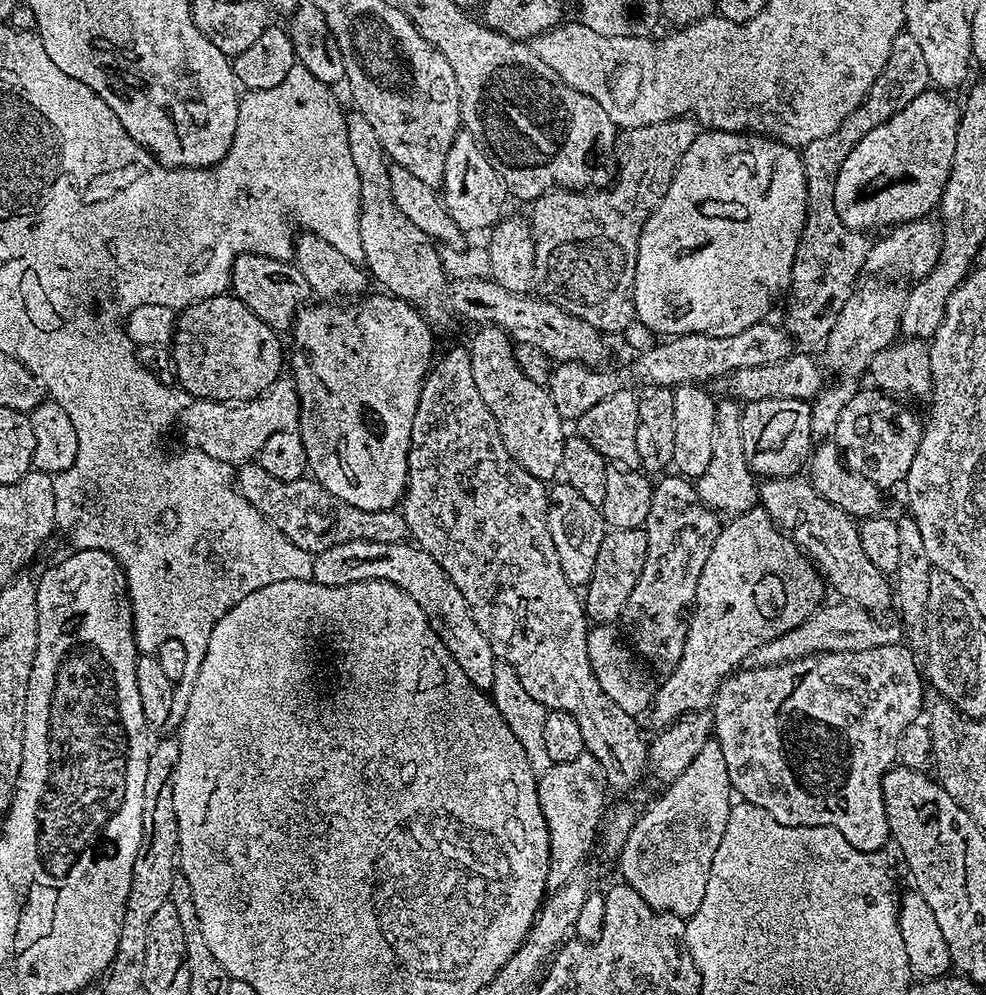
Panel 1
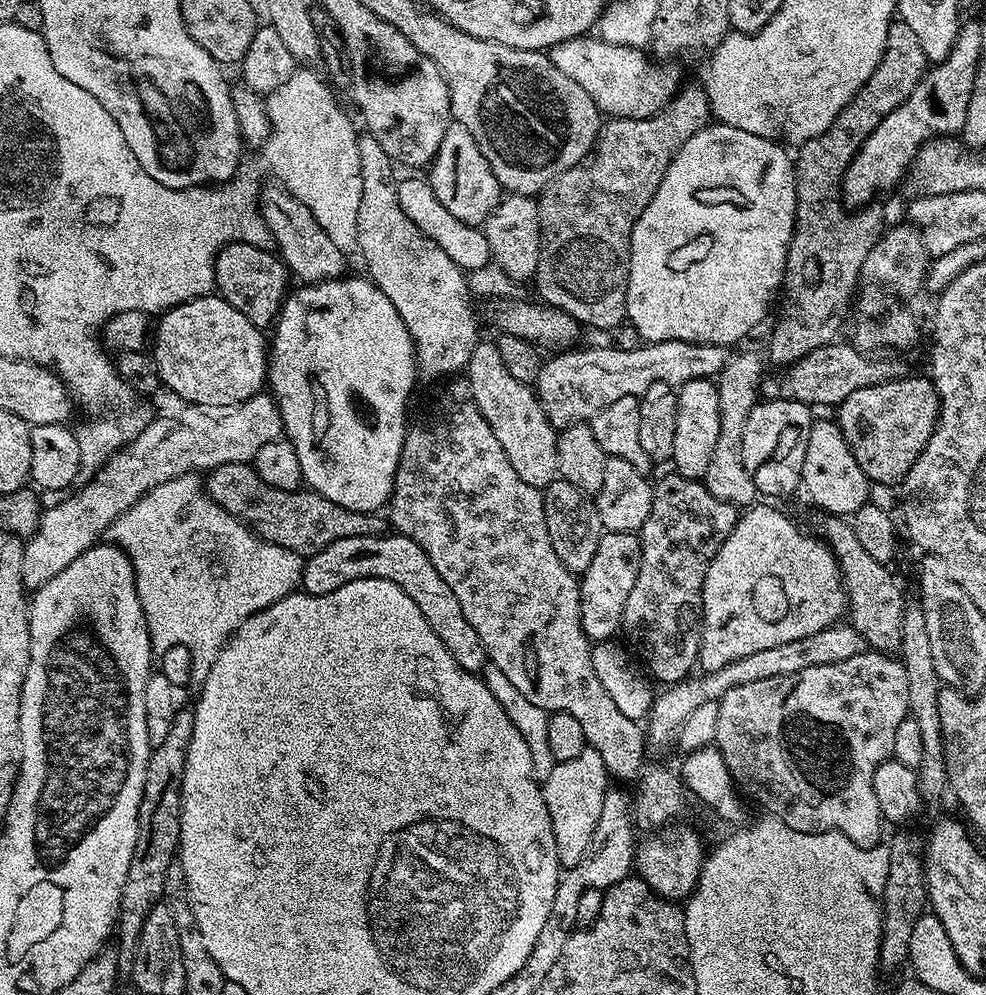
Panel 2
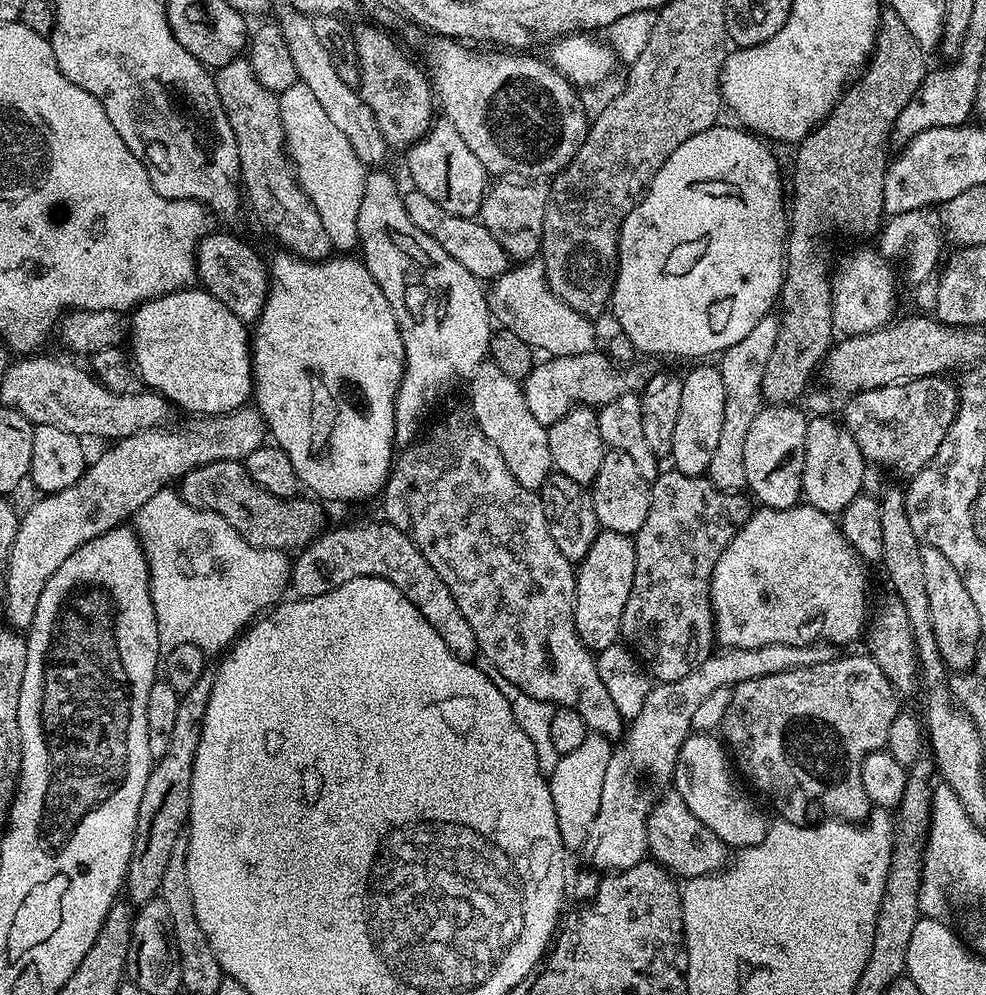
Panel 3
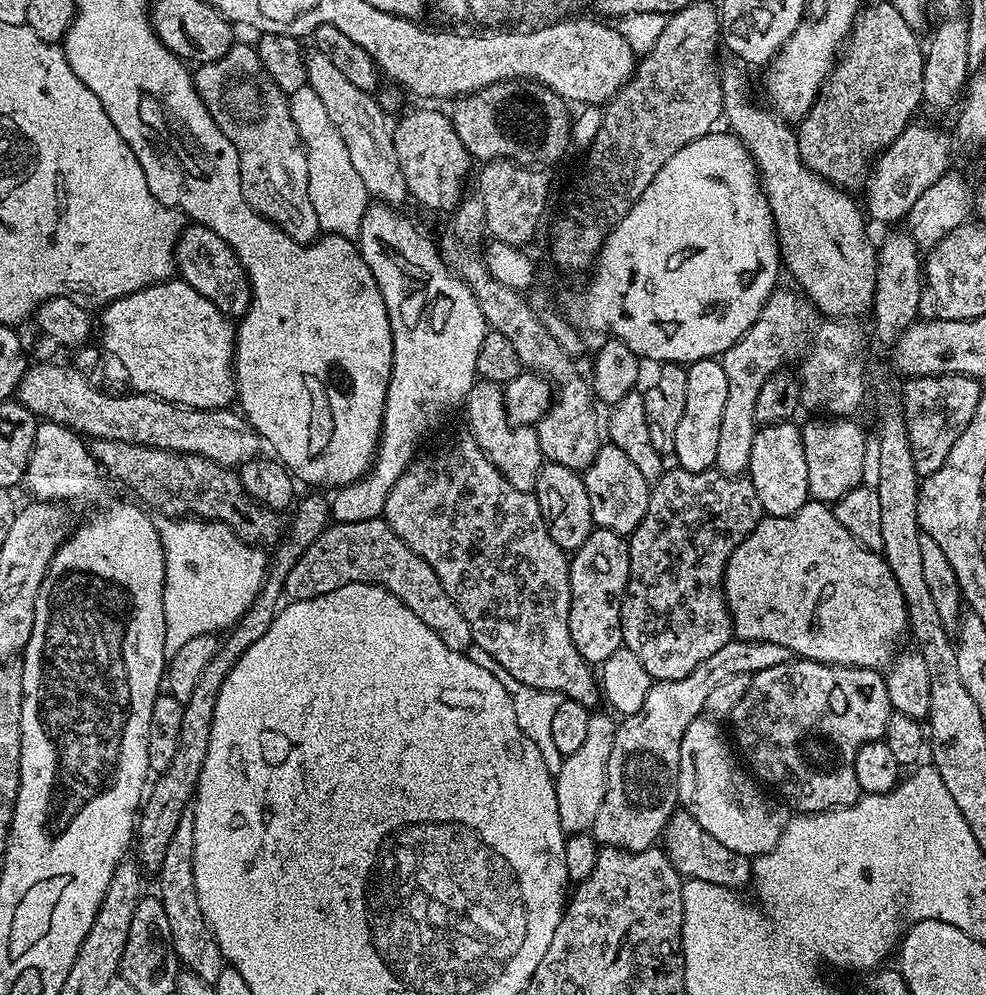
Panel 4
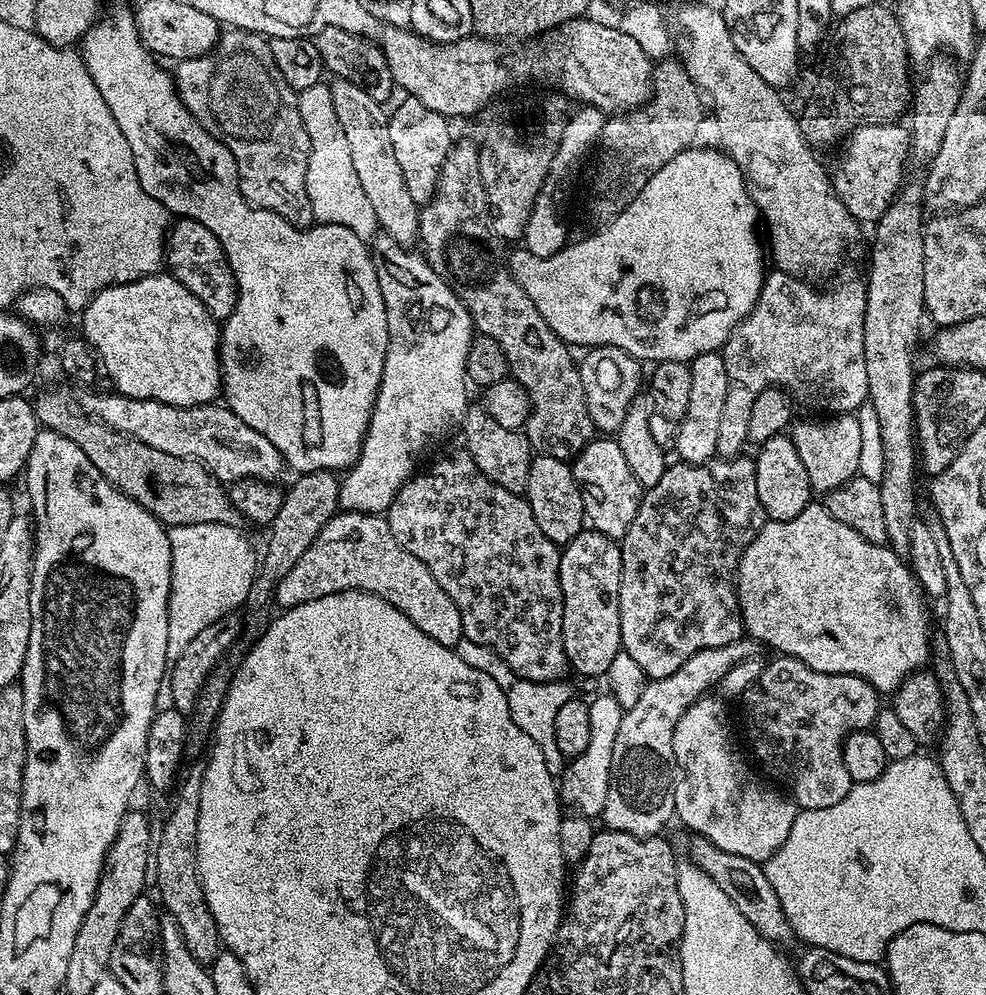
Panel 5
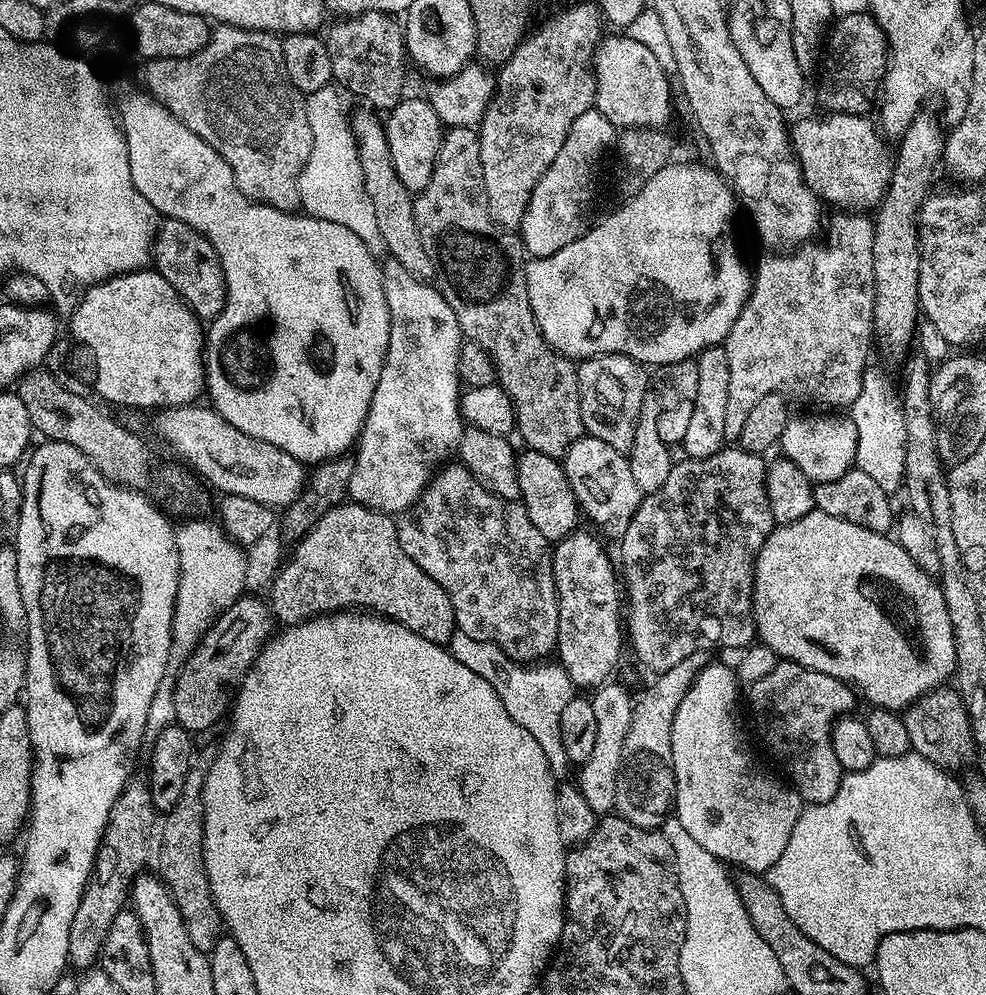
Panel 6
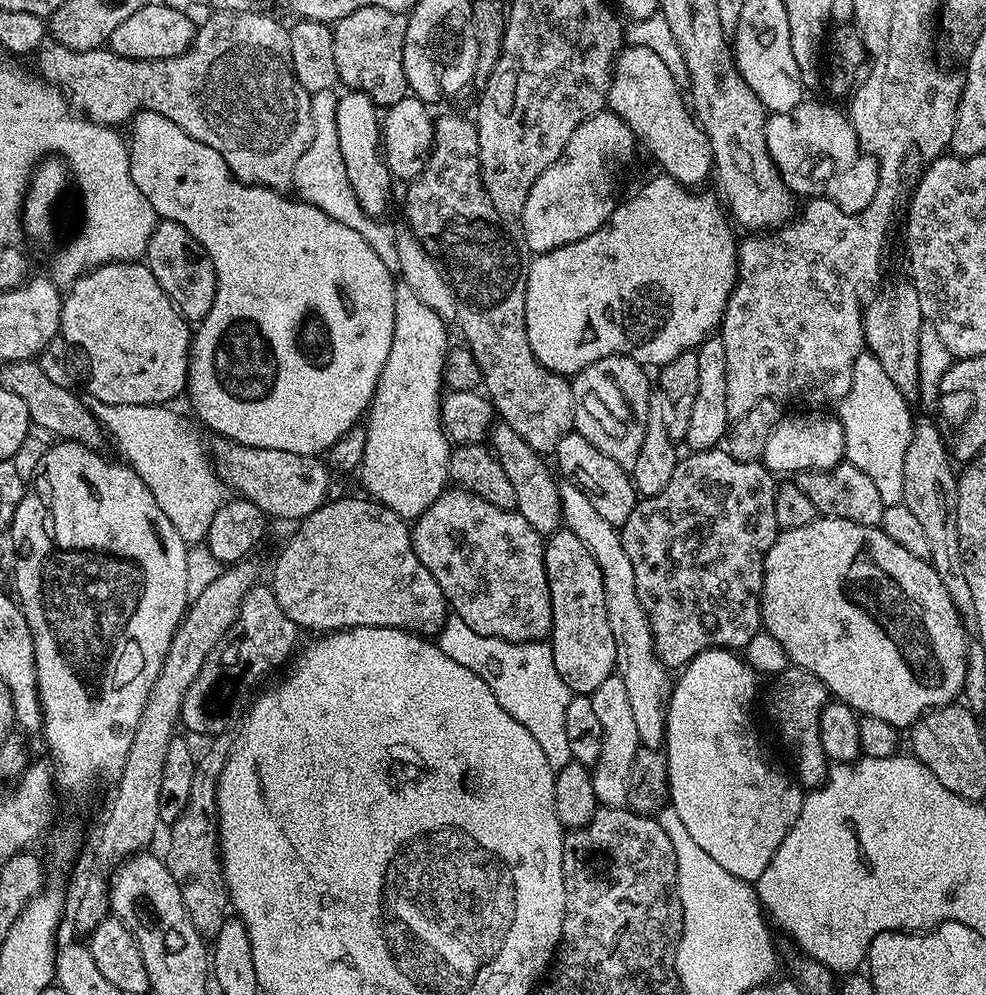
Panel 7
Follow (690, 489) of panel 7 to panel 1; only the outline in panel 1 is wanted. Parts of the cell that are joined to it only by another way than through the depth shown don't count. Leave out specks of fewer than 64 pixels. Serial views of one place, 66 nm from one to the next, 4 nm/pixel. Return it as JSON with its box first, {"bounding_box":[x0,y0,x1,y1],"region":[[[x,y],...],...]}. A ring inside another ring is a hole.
{"bounding_box":[619,474,722,674],"region":[[[668,474],[660,479],[655,481],[650,514],[646,514],[643,527],[644,533],[648,535],[646,566],[642,566],[642,574],[638,574],[638,583],[634,585],[630,598],[626,598],[626,610],[621,614],[619,623],[624,624],[622,632],[633,653],[645,665],[653,664],[660,674],[667,674],[674,670],[674,666],[678,666],[682,658],[686,613],[696,599],[696,587],[698,578],[702,574],[702,566],[706,566],[706,558],[710,558],[710,550],[720,533],[722,524],[721,521],[716,521],[719,520],[717,513],[704,507],[697,500],[693,481],[679,474]]]}

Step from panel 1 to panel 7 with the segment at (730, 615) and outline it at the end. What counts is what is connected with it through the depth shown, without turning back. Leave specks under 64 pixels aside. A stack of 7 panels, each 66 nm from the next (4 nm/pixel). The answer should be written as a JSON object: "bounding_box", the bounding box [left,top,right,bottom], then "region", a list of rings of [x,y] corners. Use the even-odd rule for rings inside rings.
{"bounding_box":[760,516,970,730],"region":[[[820,516],[806,526],[783,529],[777,535],[774,546],[770,546],[770,550],[764,556],[760,622],[763,631],[778,638],[778,642],[782,642],[782,650],[786,650],[789,661],[795,667],[805,668],[810,674],[817,676],[835,699],[849,704],[860,716],[882,718],[882,722],[890,722],[890,726],[898,730],[907,729],[915,724],[919,716],[931,712],[933,708],[953,703],[963,693],[970,643],[970,637],[964,633],[966,627],[964,617],[954,606],[954,598],[950,598],[942,578],[938,578],[938,570],[934,570],[931,562],[914,558],[910,550],[902,550],[902,546],[898,546],[898,542],[894,542],[878,526],[871,528],[862,526],[858,522],[846,522],[842,518]]]}

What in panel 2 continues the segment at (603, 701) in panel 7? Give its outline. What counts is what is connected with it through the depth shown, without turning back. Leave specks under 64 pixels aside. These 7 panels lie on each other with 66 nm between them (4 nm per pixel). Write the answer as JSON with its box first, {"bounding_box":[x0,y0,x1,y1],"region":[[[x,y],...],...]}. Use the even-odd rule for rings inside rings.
{"bounding_box":[542,747,610,870],"region":[[[587,747],[578,754],[578,758],[570,758],[570,762],[558,762],[550,770],[550,774],[542,781],[544,789],[544,801],[546,810],[550,810],[550,826],[554,826],[554,842],[558,846],[558,858],[561,869],[567,870],[576,866],[579,860],[591,846],[594,838],[595,828],[598,826],[599,818],[602,815],[602,806],[610,791],[610,773],[606,762],[602,762],[602,754],[598,750]]]}

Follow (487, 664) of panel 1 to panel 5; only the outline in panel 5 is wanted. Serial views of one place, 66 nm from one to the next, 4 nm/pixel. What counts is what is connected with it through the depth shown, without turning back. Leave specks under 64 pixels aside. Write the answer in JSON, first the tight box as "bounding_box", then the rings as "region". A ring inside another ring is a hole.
{"bounding_box":[275,511,464,650],"region":[[[337,511],[330,522],[322,526],[318,538],[310,542],[310,550],[306,550],[306,554],[302,554],[302,558],[298,558],[298,563],[290,569],[290,574],[278,582],[275,603],[281,609],[293,608],[318,598],[326,598],[326,594],[338,594],[346,590],[369,592],[390,602],[390,606],[402,610],[402,614],[406,614],[406,618],[410,618],[410,622],[414,622],[422,634],[430,634],[430,638],[442,646],[454,650],[464,639],[462,614],[458,614],[458,606],[454,606],[454,602],[450,602],[450,594],[438,586],[438,578],[434,578],[434,574],[430,574],[430,570],[426,570],[426,566],[418,562],[410,550],[398,546],[398,538],[390,534],[390,526],[383,515],[367,516],[364,512]]]}

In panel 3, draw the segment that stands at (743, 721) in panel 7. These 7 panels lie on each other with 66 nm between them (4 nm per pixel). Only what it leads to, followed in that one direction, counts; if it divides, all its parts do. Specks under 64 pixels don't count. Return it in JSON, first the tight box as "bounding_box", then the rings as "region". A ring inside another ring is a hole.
{"bounding_box":[674,732,770,849],"region":[[[696,732],[685,738],[677,758],[674,790],[682,802],[690,806],[690,814],[694,814],[702,826],[714,830],[714,834],[718,834],[720,841],[727,844],[729,849],[749,848],[768,836],[770,820],[760,813],[759,806],[740,789],[741,781],[730,763],[729,753],[725,745],[714,737],[707,732]]]}

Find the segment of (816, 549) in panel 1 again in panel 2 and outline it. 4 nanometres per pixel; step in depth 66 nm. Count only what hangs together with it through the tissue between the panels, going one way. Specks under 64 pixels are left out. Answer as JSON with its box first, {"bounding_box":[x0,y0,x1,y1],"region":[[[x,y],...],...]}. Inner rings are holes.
{"bounding_box":[819,515,906,654],"region":[[[825,515],[820,524],[819,535],[828,549],[836,556],[840,567],[840,579],[844,582],[846,608],[852,617],[850,623],[858,630],[869,649],[885,654],[897,651],[902,642],[902,614],[906,593],[900,589],[898,581],[892,577],[892,568],[870,558],[870,553],[858,543],[851,523],[842,516]]]}

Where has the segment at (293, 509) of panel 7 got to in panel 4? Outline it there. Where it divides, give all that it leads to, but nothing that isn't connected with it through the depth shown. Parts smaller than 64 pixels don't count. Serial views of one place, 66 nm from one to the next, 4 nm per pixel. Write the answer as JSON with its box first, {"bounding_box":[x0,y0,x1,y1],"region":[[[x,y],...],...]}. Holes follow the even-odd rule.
{"bounding_box":[16,363,259,468],"region":[[[33,363],[20,379],[16,398],[39,419],[61,424],[86,438],[128,441],[183,455],[202,455],[231,468],[255,459],[259,453],[259,436],[243,415],[233,409],[182,407],[137,392],[116,397],[98,390],[89,380],[85,373],[69,363]]]}

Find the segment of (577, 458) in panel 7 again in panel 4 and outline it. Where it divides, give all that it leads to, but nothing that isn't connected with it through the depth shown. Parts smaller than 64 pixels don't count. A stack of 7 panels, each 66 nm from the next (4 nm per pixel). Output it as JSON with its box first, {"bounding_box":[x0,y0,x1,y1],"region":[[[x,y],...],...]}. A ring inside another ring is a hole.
{"bounding_box":[583,442,650,538],"region":[[[611,442],[601,443],[594,462],[585,468],[583,473],[586,494],[590,498],[590,514],[595,527],[614,530],[625,538],[631,536],[632,531],[646,518],[648,509],[648,494],[650,481],[642,478],[638,466],[626,458],[623,450],[618,450]]]}

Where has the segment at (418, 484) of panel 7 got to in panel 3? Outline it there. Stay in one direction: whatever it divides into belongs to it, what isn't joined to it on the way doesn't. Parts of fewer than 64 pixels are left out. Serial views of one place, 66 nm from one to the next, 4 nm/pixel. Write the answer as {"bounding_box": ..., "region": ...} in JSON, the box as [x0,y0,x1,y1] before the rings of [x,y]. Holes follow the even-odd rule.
{"bounding_box":[358,170,494,446],"region":[[[384,170],[369,171],[364,178],[362,206],[358,206],[358,248],[359,251],[364,251],[364,265],[370,270],[374,282],[378,282],[378,290],[386,294],[386,302],[390,302],[390,310],[394,310],[394,318],[402,334],[404,373],[394,406],[394,434],[397,445],[407,446],[421,435],[422,429],[429,423],[428,415],[431,414],[436,399],[443,392],[450,391],[455,384],[460,384],[463,380],[464,383],[471,381],[478,366],[485,363],[494,321],[487,308],[485,285],[472,276],[470,270],[462,266],[462,262],[454,262],[454,258],[450,258],[450,254],[446,254],[446,250],[442,250],[442,246],[438,246],[438,242],[434,242],[430,234],[422,234],[422,230],[418,230],[414,222],[410,222],[404,196],[396,185],[395,178],[388,172],[380,171]]]}

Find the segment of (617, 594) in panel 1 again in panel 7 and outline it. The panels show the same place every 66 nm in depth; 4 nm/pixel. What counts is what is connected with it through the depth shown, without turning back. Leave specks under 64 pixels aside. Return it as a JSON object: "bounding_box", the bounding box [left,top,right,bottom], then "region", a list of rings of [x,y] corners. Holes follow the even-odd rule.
{"bounding_box":[544,530,616,694],"region":[[[557,530],[547,537],[544,561],[552,607],[554,670],[573,694],[590,694],[616,672],[616,647],[610,634],[610,618],[606,618],[602,570],[598,570],[598,562],[586,550],[582,538],[567,530]]]}

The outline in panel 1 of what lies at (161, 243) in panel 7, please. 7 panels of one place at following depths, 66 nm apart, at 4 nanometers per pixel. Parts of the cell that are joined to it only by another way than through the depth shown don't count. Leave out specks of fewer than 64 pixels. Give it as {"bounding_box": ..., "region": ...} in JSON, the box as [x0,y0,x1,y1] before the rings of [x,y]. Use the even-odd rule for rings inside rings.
{"bounding_box":[231,256,310,334],"region":[[[242,256],[232,267],[231,295],[235,296],[266,322],[277,334],[295,325],[298,313],[309,303],[310,289],[306,278],[302,278],[295,263],[287,260],[274,260],[265,256]]]}

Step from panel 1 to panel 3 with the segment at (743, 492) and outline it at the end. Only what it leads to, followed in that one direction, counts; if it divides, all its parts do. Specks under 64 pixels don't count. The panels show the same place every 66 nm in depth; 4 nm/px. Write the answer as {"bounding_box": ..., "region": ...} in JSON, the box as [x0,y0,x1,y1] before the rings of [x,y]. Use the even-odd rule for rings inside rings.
{"bounding_box":[706,315,780,492],"region":[[[775,315],[764,316],[734,346],[719,353],[718,367],[722,374],[722,386],[726,386],[726,410],[722,414],[722,431],[718,438],[718,446],[714,450],[714,458],[710,458],[710,466],[706,473],[714,486],[724,492],[738,492],[747,489],[746,462],[742,459],[742,446],[746,446],[746,434],[750,431],[750,422],[760,413],[762,397],[760,383],[762,374],[766,370],[766,362],[770,362],[770,354],[778,338],[780,321]]]}

